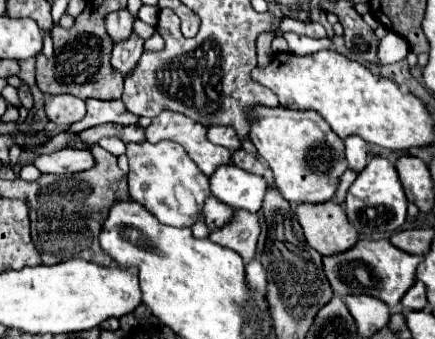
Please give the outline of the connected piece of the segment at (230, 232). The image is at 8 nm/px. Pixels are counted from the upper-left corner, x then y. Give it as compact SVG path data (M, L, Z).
M234 211L230 223L222 225L222 229L214 229L208 239L218 245L234 249L244 261L252 261L252 257L256 255L258 235L260 235L258 215L248 211Z

